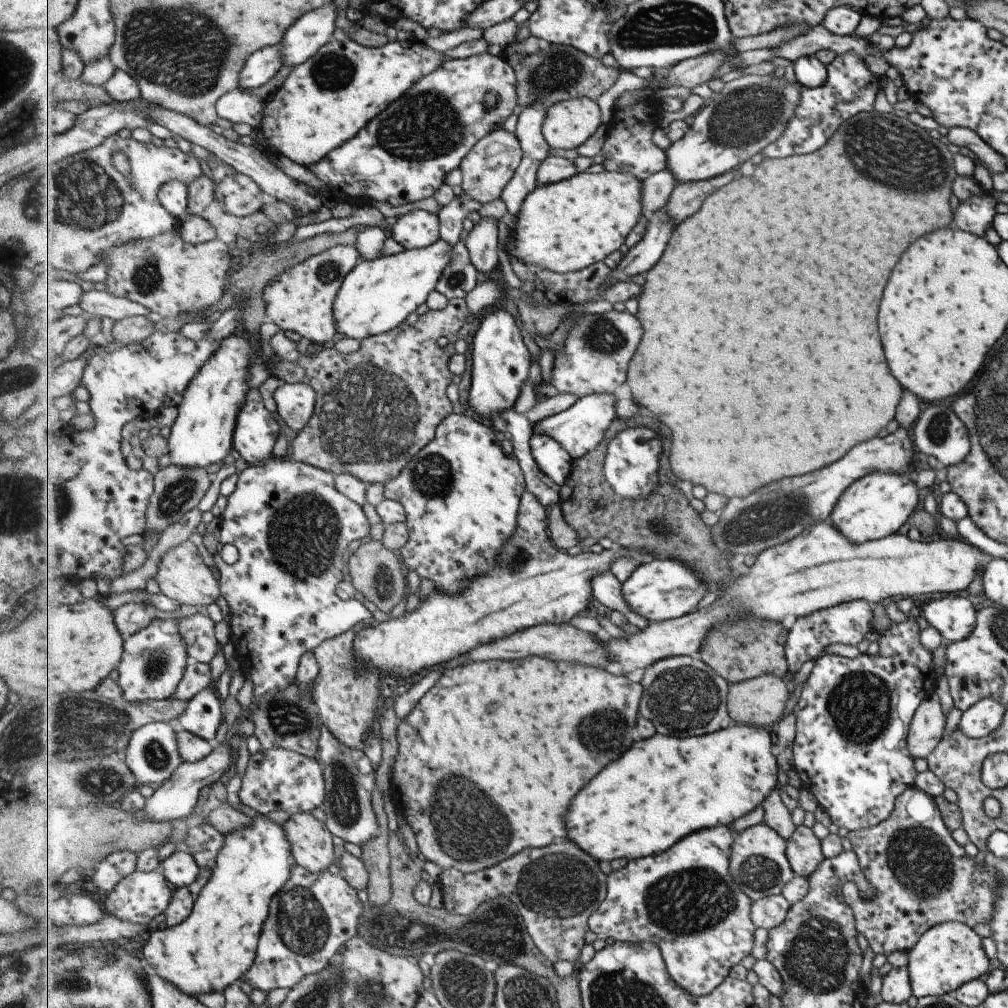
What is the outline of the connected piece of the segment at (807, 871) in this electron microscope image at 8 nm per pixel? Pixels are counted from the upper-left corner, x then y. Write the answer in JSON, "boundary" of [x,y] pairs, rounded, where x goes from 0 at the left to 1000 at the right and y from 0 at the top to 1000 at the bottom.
{"boundary":[[[793,818],[782,833],[782,852],[790,867],[802,870],[817,851],[813,833],[803,820]]]}

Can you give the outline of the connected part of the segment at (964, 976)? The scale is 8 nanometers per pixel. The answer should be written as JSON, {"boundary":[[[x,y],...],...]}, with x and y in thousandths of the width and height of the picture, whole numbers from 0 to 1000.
{"boundary":[[[949,914],[932,916],[910,932],[901,942],[901,971],[908,990],[937,987],[979,964],[981,951],[973,939],[972,929]]]}

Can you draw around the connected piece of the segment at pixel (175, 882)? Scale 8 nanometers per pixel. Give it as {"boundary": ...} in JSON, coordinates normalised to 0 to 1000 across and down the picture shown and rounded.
{"boundary":[[[176,844],[166,850],[161,859],[163,869],[174,883],[191,877],[198,868],[198,859],[189,846]]]}

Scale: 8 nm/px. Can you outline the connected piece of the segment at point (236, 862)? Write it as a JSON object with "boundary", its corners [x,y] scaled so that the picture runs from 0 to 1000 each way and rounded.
{"boundary":[[[250,812],[250,819],[242,824],[224,828],[224,836],[209,873],[199,884],[194,899],[186,911],[176,919],[152,924],[144,929],[141,949],[152,965],[171,974],[185,987],[194,989],[209,984],[221,985],[231,975],[238,974],[242,966],[251,958],[258,936],[262,917],[266,913],[271,890],[283,879],[290,868],[294,855],[283,822],[265,812]]]}

